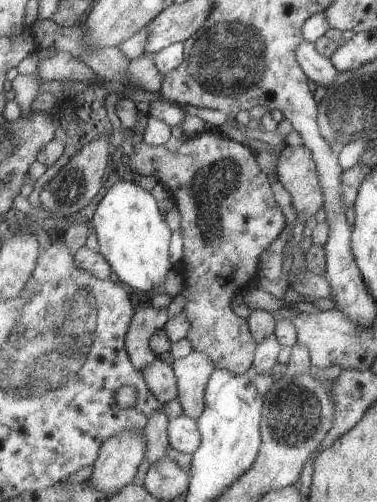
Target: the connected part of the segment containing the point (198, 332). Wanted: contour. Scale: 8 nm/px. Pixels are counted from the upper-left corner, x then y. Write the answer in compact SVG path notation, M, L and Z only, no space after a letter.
M217 128L202 132L196 138L172 136L159 146L149 146L142 141L133 148L134 152L129 156L132 171L154 176L158 183L167 187L181 213L179 230L183 237L183 258L180 264L186 298L183 314L191 323L188 341L194 351L205 353L216 368L246 374L254 365L258 341L252 337L247 320L232 313L230 299L242 285L246 287L254 281L260 255L286 227L284 213L274 199L268 177L262 173L250 147L226 139Z

